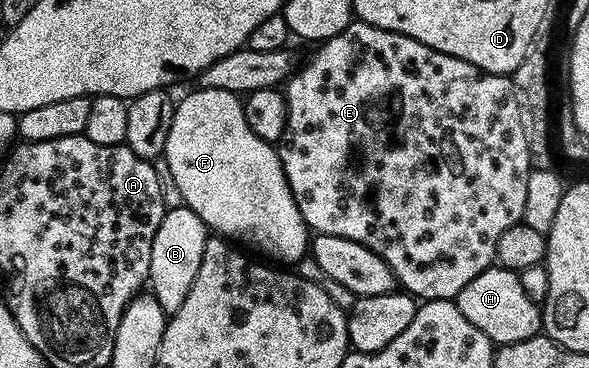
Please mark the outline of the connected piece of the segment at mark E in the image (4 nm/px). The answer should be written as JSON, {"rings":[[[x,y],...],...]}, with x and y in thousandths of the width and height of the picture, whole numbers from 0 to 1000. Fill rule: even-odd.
{"rings":[[[608,52],[598,54],[586,84],[565,95],[537,133],[542,136],[514,179],[509,174],[484,223],[487,340],[470,394],[487,495],[497,519],[497,541],[523,625],[537,636],[579,639],[579,649],[599,649],[626,671],[647,693],[647,704],[654,704],[672,766],[706,813],[764,818],[778,807],[789,769],[803,769],[817,736],[835,728],[844,649],[851,649],[864,617],[888,601],[898,476],[905,451],[898,389],[891,389],[891,353],[885,345],[885,302],[873,217],[861,204],[822,198],[808,177],[708,117],[708,106],[621,68]]]}

